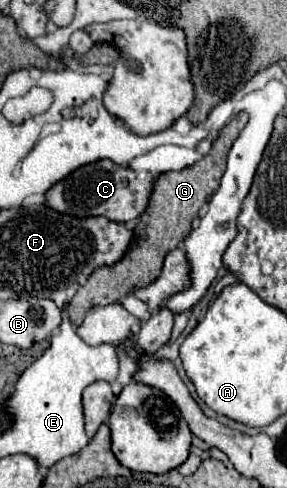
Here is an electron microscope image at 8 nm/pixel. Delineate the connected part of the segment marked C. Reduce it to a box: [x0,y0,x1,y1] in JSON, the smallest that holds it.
[46,159,154,225]

